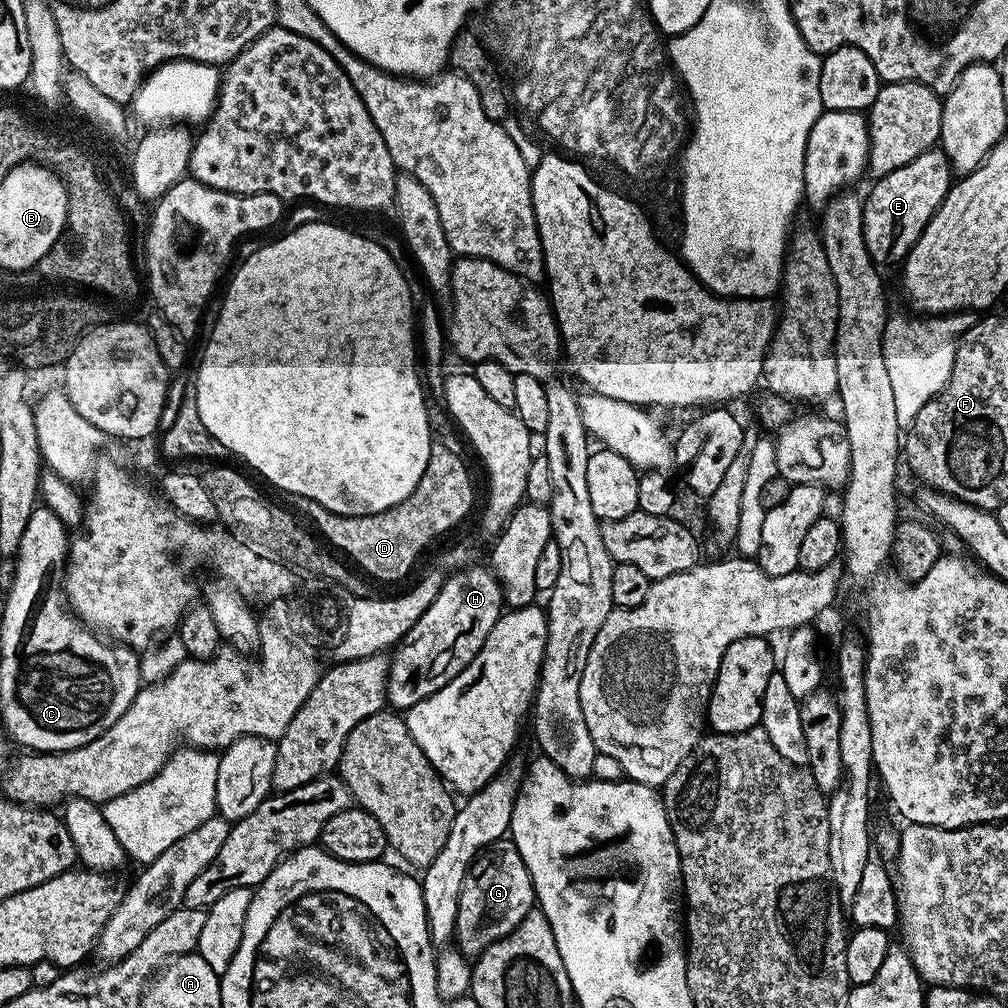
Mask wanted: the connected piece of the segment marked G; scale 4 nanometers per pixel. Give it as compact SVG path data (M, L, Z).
M511 839L495 840L488 848L482 849L468 867L466 878L462 882L462 890L458 898L458 918L456 919L455 943L461 952L469 958L475 958L487 950L491 944L506 938L527 918L536 904L536 891L532 885L530 874L526 870L526 862L522 862L522 854L512 845Z

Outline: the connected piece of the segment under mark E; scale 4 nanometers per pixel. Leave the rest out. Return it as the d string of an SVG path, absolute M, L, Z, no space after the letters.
M939 147L918 154L914 162L906 162L898 170L879 177L869 190L864 202L864 237L866 250L870 250L877 265L899 265L924 232L930 218L940 208L948 189L954 183L952 164Z

